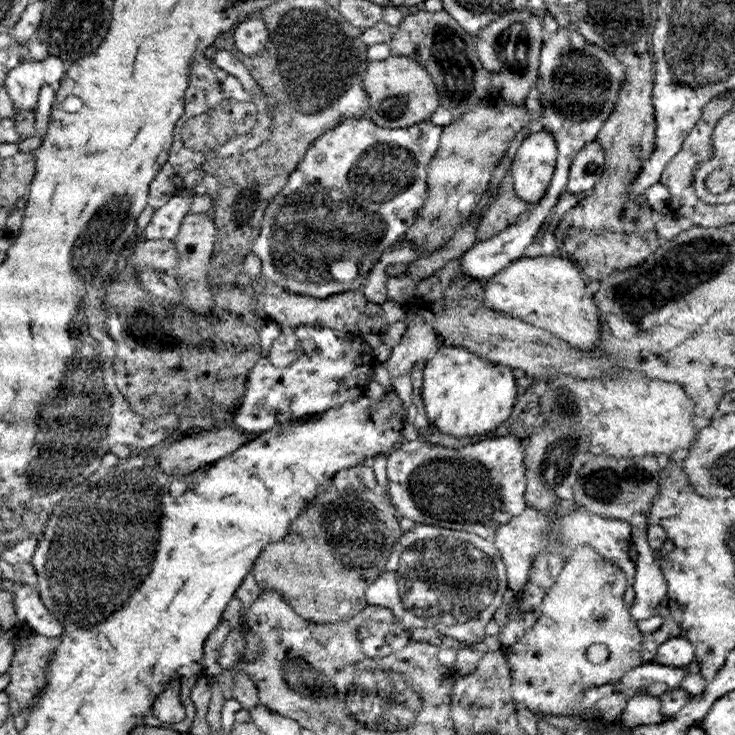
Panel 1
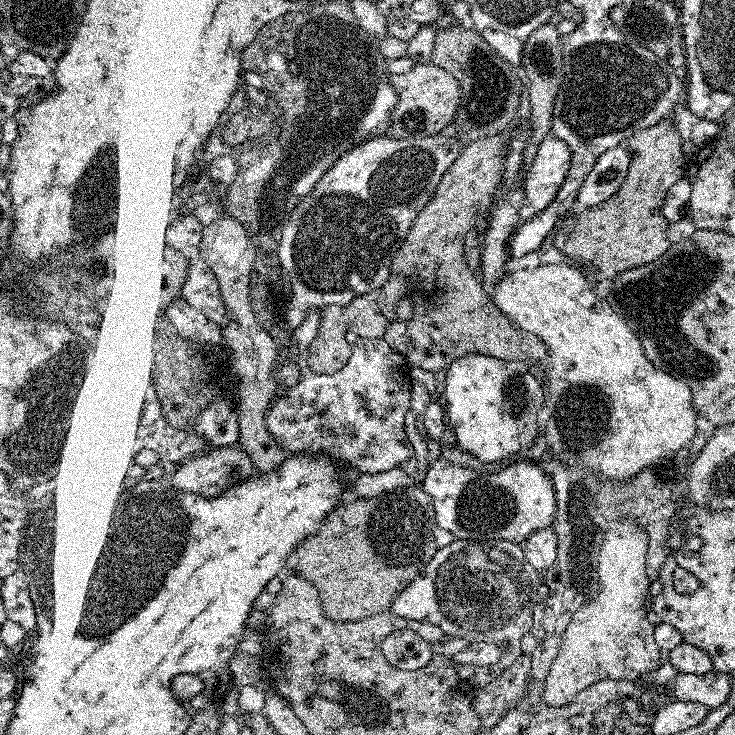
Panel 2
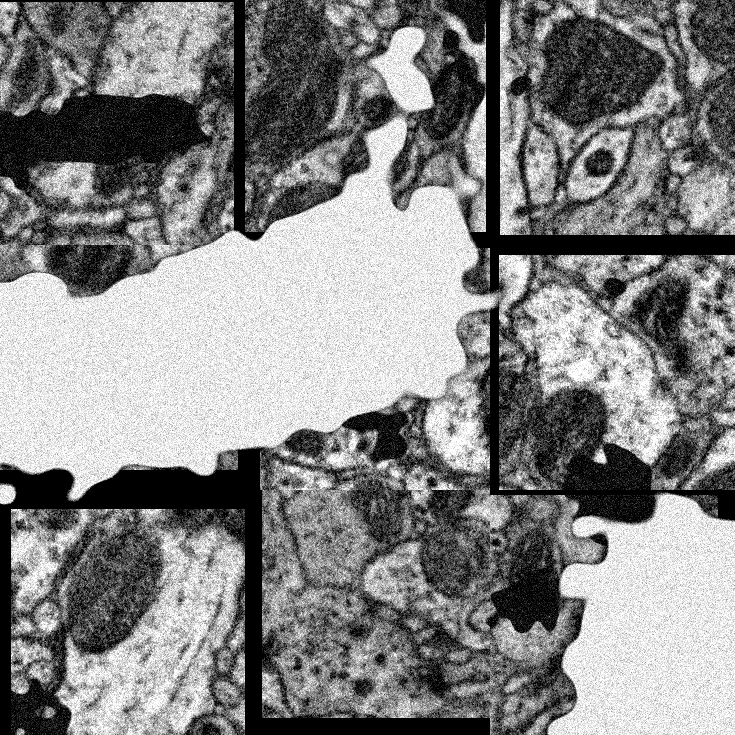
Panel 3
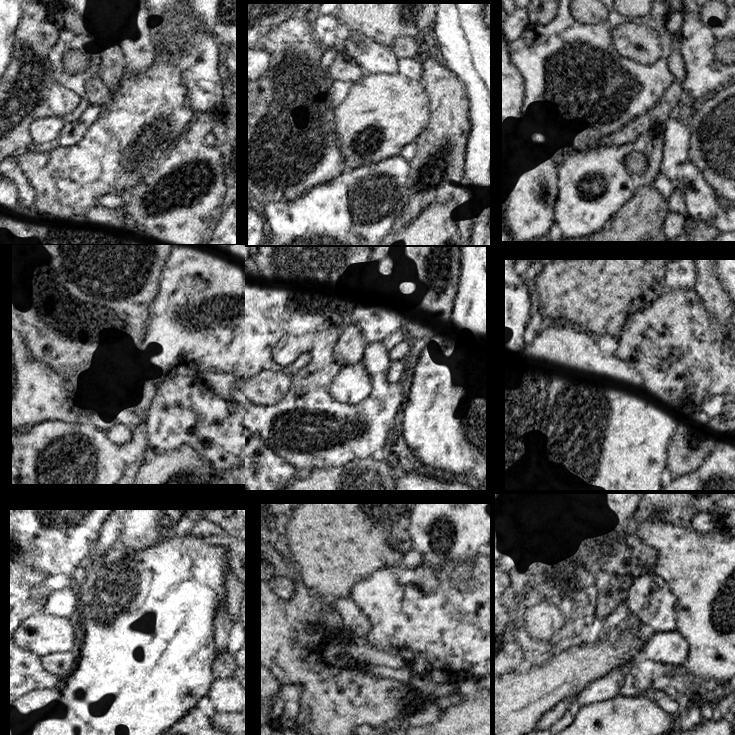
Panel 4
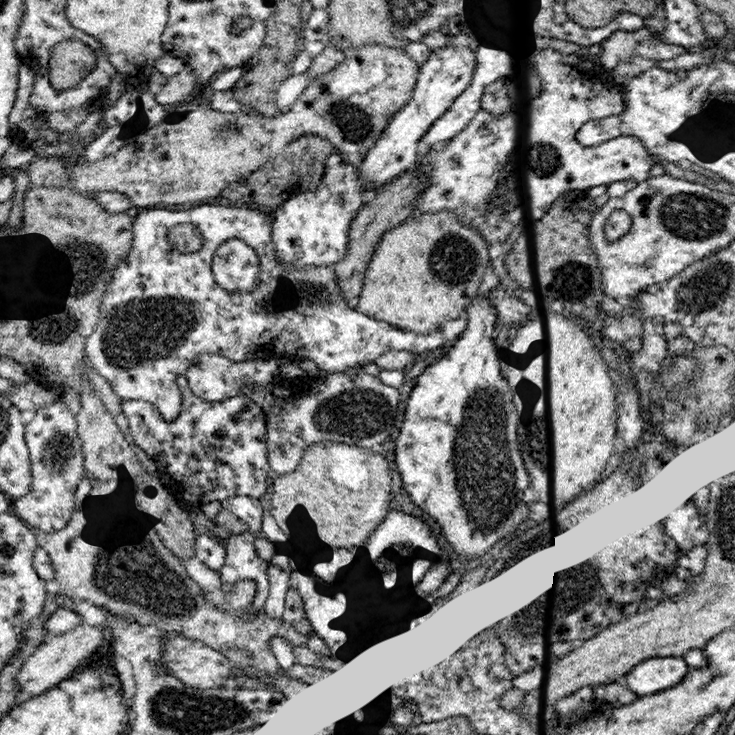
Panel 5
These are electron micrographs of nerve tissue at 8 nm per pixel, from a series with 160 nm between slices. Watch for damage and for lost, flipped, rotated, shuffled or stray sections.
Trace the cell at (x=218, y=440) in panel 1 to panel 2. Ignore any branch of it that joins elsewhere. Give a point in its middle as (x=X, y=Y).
(x=211, y=475)

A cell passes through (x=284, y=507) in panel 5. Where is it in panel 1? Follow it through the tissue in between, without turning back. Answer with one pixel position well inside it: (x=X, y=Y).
(x=330, y=558)

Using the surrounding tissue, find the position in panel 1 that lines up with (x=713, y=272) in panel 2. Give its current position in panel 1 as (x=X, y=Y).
(x=702, y=270)

